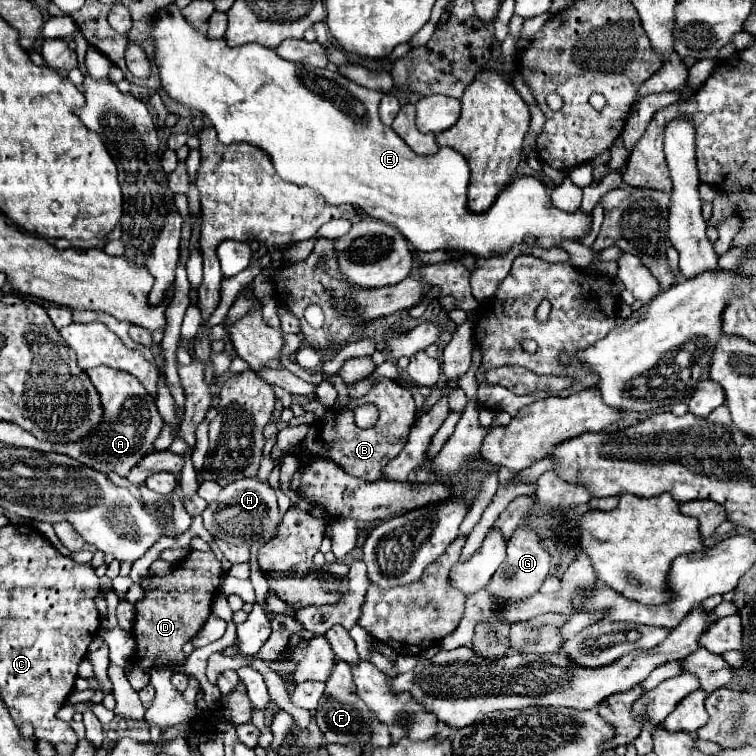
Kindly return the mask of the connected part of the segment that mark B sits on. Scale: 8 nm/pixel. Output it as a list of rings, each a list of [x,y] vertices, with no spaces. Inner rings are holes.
[[[381,380],[375,390],[371,390],[363,400],[351,402],[347,412],[331,410],[323,420],[315,420],[311,432],[301,444],[303,464],[307,464],[315,456],[325,456],[339,464],[347,474],[363,478],[363,480],[379,480],[383,476],[383,468],[403,450],[409,430],[415,424],[415,400],[409,390],[399,386],[393,380]],[[361,404],[375,404],[379,410],[379,420],[371,430],[363,430],[353,422],[353,410]]]

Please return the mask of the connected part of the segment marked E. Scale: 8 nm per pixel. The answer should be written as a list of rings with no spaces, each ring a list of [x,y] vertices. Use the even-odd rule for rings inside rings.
[[[169,4],[159,10],[151,22],[149,40],[155,50],[155,64],[159,68],[161,88],[177,104],[207,114],[219,134],[221,144],[249,142],[269,154],[281,180],[307,186],[319,192],[329,204],[351,204],[365,210],[371,218],[387,222],[413,244],[419,252],[435,250],[463,250],[479,258],[505,256],[513,246],[527,244],[531,236],[539,248],[559,248],[563,242],[579,242],[591,230],[593,216],[581,210],[563,212],[553,206],[551,196],[537,176],[523,174],[509,182],[487,212],[475,214],[467,208],[469,188],[469,164],[453,148],[439,148],[433,156],[419,156],[393,132],[383,126],[377,116],[377,106],[383,92],[367,90],[341,74],[321,68],[307,68],[277,56],[261,44],[247,44],[229,48],[227,42],[211,40],[199,34],[187,18],[181,16],[181,8]]]

